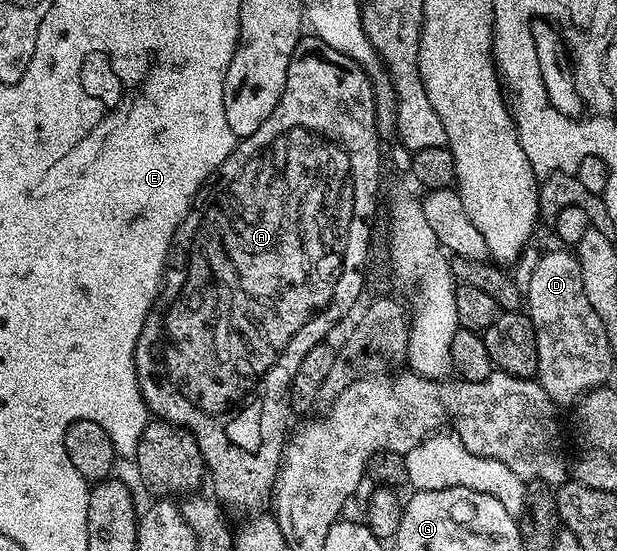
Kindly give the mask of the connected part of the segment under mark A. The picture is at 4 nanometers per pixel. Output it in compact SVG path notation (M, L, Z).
M303 37L299 39L292 53L288 77L284 81L284 93L276 109L268 113L268 121L264 121L264 125L260 125L256 133L237 144L236 155L242 160L235 165L234 172L229 175L226 169L215 171L204 187L205 195L207 194L206 204L203 207L191 206L185 221L178 224L168 266L162 276L158 300L148 313L144 329L140 329L140 337L136 341L134 364L138 378L137 391L144 397L146 410L151 416L192 433L196 445L200 445L209 478L214 478L213 494L227 508L254 511L265 503L267 506L278 481L284 448L288 442L286 418L291 418L292 415L292 377L296 369L300 369L304 353L308 353L312 345L323 342L329 336L326 334L353 309L354 302L362 295L362 286L366 283L366 262L370 259L370 218L378 211L378 190L382 187L382 146L384 143L378 134L376 121L374 87L370 84L364 68L356 65L352 57L344 57L344 53L336 53L336 49L328 45Z

